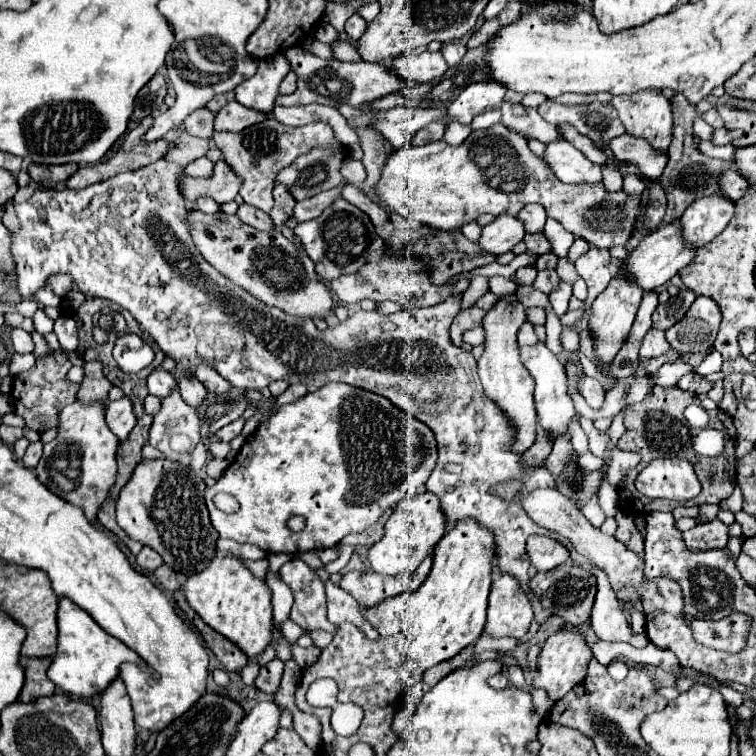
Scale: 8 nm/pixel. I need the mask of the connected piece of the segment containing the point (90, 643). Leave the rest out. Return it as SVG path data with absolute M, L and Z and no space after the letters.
M66 597L60 599L56 615L58 615L58 629L60 629L60 633L58 633L58 653L52 659L52 665L48 669L48 677L66 695L72 695L80 701L90 701L94 695L104 693L104 689L114 679L120 677L120 665L122 663L136 663L144 673L150 673L150 675L158 677L158 673L154 673L154 669L150 669L140 659L138 653L134 653L122 641L108 635L92 617L88 617L88 613L84 609L74 605L70 599L66 599Z

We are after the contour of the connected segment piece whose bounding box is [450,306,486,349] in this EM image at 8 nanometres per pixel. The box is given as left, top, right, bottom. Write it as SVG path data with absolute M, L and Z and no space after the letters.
M476 306L460 311L450 328L450 336L454 345L462 347L462 349L472 349L472 347L462 343L462 334L466 330L480 327L485 314L486 312L483 309Z

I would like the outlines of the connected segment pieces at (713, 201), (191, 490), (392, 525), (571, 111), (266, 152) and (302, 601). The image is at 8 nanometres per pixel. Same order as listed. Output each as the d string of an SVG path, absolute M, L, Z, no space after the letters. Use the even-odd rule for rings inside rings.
M722 193L702 197L690 205L682 215L682 229L688 241L696 247L710 243L734 217L734 201Z
M142 459L116 503L116 521L142 545L158 551L176 573L190 575L204 569L214 557L216 533L204 503L204 481L188 467L168 459Z
M424 491L412 501L400 501L400 505L386 521L384 537L368 551L372 571L382 575L398 575L398 573L414 571L422 563L422 559L432 553L434 545L444 535L446 525L448 525L446 515L440 507L440 499L434 493Z
M552 99L538 107L538 113L548 123L570 123L578 133L586 135L594 143L610 143L614 137L626 133L616 109L610 103L590 103L590 105L558 105Z
M274 119L270 121L262 121L256 125L246 127L240 133L224 133L224 131L214 131L212 135L216 147L222 151L228 167L242 177L242 187L240 187L240 195L246 203L262 209L264 213L270 213L272 205L274 205L274 185L276 185L276 175L280 169L284 169L286 165L290 165L298 155L310 151L314 145L324 145L324 147L334 147L338 149L340 143L336 141L336 137L332 135L332 129L328 125L322 123L310 123L306 127L286 127Z
M302 559L284 563L280 567L280 577L294 593L290 621L300 625L304 631L322 629L336 635L338 625L330 623L326 617L326 597L320 577Z

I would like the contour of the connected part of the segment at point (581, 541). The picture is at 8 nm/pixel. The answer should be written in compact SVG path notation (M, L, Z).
M538 489L534 491L530 497L526 497L524 505L522 505L530 517L546 527L552 529L556 533L560 533L562 537L570 539L570 543L574 545L574 549L588 557L592 561L592 565L596 565L598 569L602 569L608 575L608 581L618 597L618 601L624 605L628 603L634 611L640 611L642 607L642 615L646 617L652 611L666 611L672 615L684 615L684 595L682 595L682 587L678 581L670 579L670 577L656 577L656 579L648 579L644 575L644 559L630 551L626 545L622 545L616 537L602 533L598 527L594 527L578 509L576 505L564 497L560 491L556 489Z

